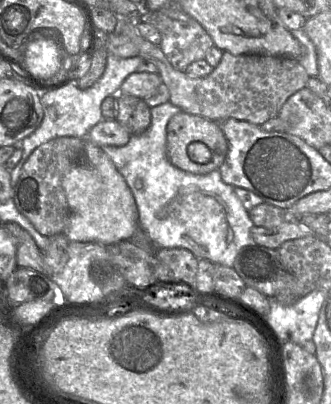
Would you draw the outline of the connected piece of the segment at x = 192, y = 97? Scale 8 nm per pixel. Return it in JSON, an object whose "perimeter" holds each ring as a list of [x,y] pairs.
{"perimeter":[[[140,16],[118,17],[115,32],[127,36],[139,50],[139,56],[158,68],[163,84],[170,92],[170,102],[183,112],[205,117],[213,121],[236,119],[261,125],[278,113],[287,99],[307,86],[309,75],[298,60],[260,54],[233,55],[224,51],[220,63],[208,76],[190,78],[176,70],[159,46],[143,38],[137,30]]]}

